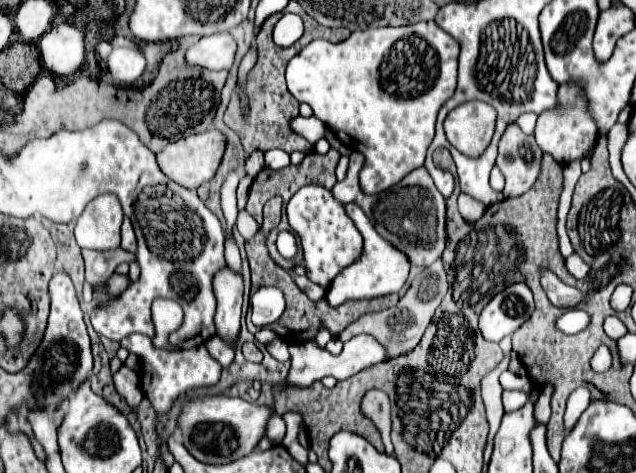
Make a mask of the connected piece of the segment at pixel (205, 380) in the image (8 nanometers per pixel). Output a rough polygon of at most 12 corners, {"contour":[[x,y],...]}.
{"contour":[[143,334],[119,344],[143,360],[141,388],[157,412],[177,394],[213,386],[221,366],[205,346],[153,348]]}

